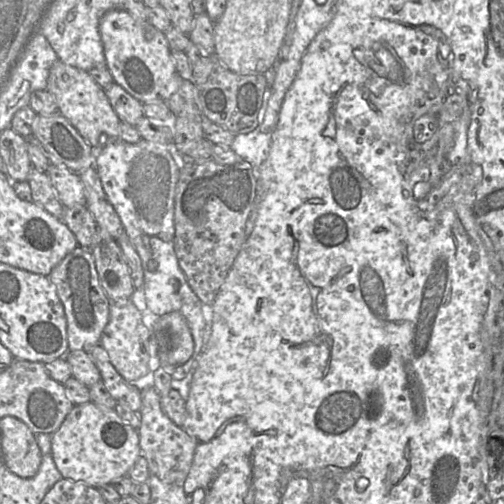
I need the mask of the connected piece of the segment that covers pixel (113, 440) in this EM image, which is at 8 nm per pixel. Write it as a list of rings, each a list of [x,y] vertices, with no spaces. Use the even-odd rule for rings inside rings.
[[[93,401],[73,406],[60,427],[52,433],[51,449],[63,478],[83,481],[96,488],[128,476],[141,455],[138,430],[123,421],[114,409],[103,408]]]

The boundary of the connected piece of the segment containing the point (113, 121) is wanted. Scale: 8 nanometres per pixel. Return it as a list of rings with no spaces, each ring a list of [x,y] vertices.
[[[59,59],[50,68],[47,90],[53,95],[63,115],[95,150],[101,150],[109,143],[118,141],[120,119],[113,110],[105,91],[87,71],[69,66]]]

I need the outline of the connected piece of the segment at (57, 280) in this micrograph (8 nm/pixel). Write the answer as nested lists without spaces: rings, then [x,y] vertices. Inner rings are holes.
[[[77,246],[53,268],[48,277],[56,286],[57,294],[64,307],[69,351],[89,352],[95,345],[100,344],[103,330],[110,319],[111,303],[101,286],[91,250]]]

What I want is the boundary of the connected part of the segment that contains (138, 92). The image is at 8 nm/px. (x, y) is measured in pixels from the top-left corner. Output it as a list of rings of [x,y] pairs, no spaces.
[[[123,8],[104,14],[99,33],[105,66],[113,81],[142,103],[166,102],[178,86],[178,73],[165,34],[148,21],[135,19]]]

